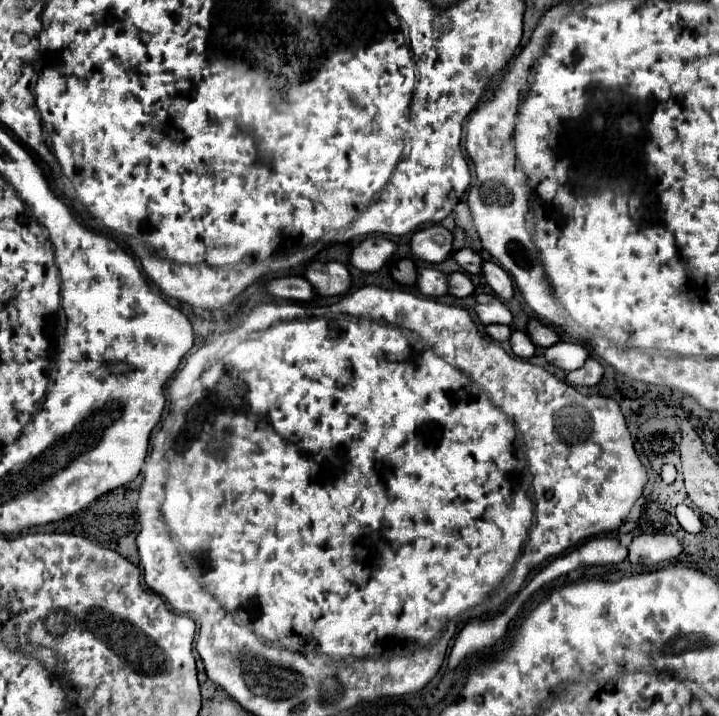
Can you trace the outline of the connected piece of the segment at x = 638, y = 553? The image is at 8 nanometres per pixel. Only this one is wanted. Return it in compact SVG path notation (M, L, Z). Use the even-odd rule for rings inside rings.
M645 533L631 541L629 545L629 561L631 563L643 563L643 565L655 565L661 561L667 561L683 551L681 541L675 535L669 533Z

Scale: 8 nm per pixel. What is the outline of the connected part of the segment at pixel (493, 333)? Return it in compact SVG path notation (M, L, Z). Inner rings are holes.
M489 325L489 327L485 327L485 331L491 339L495 339L499 343L509 341L509 337L511 337L511 329L507 325Z

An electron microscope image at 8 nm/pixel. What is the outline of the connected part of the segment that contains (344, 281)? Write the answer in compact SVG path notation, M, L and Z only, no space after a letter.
M313 261L305 269L305 279L313 283L315 291L321 297L333 297L333 295L343 295L351 289L351 275L347 271L345 263L331 261L331 263L321 263Z

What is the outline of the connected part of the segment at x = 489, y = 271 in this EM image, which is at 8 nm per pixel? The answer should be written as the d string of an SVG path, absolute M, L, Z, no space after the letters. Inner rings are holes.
M485 261L483 263L483 277L487 281L487 285L493 289L493 293L505 301L509 301L515 295L515 287L513 287L513 279L509 277L507 271L503 271L497 263L493 261Z

